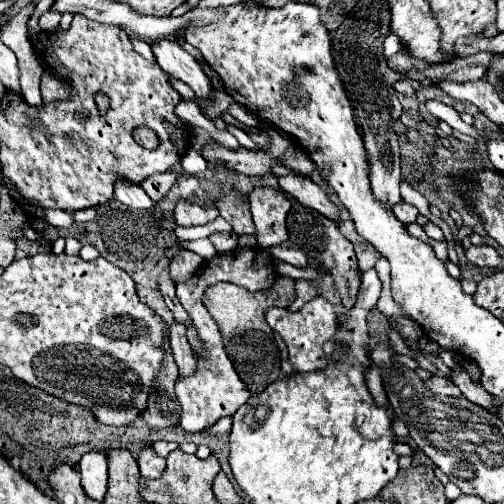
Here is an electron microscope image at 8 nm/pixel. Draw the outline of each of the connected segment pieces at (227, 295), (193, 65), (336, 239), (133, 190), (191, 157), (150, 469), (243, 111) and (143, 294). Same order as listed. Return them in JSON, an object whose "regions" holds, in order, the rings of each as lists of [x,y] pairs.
{"regions":[[[[277,277],[275,287],[271,291],[263,291],[257,295],[249,295],[247,291],[243,291],[243,287],[235,287],[231,283],[219,283],[207,289],[207,295],[203,297],[207,311],[217,321],[219,331],[223,333],[229,359],[233,361],[235,371],[239,373],[241,381],[247,385],[251,393],[261,393],[275,379],[283,377],[279,349],[273,333],[267,333],[269,329],[267,329],[265,313],[271,307],[289,307],[295,299],[297,299],[295,281],[289,277]]],[[[157,39],[151,43],[157,65],[175,79],[187,83],[197,97],[207,97],[211,93],[211,81],[205,77],[201,65],[181,49],[179,43],[169,39]]],[[[293,201],[293,207],[287,215],[287,227],[289,227],[289,245],[295,247],[295,249],[301,249],[305,255],[309,255],[309,261],[319,267],[319,269],[325,269],[333,281],[335,281],[335,287],[341,295],[341,303],[343,303],[343,309],[339,315],[347,313],[353,305],[355,305],[355,297],[357,297],[357,291],[359,291],[359,285],[361,285],[361,275],[359,271],[355,271],[355,251],[353,251],[353,245],[339,233],[337,229],[337,223],[333,223],[331,219],[323,217],[321,213]]],[[[117,183],[117,187],[115,187],[115,199],[119,199],[129,209],[147,211],[147,209],[155,207],[155,203],[149,199],[149,195],[143,191],[143,187],[135,187],[135,183],[133,185],[129,185],[129,183]]],[[[189,149],[181,159],[181,169],[183,173],[203,173],[207,169],[207,161],[201,157],[201,153]]],[[[143,447],[137,455],[137,465],[143,477],[147,479],[157,479],[159,475],[163,475],[163,467],[165,467],[165,459],[159,457],[151,447]]],[[[238,103],[232,104],[228,112],[231,116],[235,117],[238,121],[243,123],[244,125],[247,125],[249,127],[259,127],[260,122],[257,118],[253,117],[249,111],[242,105],[239,105]]],[[[137,287],[137,293],[139,293],[139,301],[145,303],[145,305],[149,305],[165,321],[165,325],[171,325],[173,323],[173,313],[165,305],[165,301],[163,301],[163,297],[161,297],[161,293],[157,289]]]]}

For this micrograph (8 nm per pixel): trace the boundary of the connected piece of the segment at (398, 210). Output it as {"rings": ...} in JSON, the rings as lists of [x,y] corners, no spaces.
{"rings":[[[401,201],[401,203],[397,203],[397,205],[393,207],[393,215],[395,215],[401,223],[409,225],[409,223],[415,223],[415,219],[417,219],[419,211],[417,211],[413,205],[409,205],[409,203]]]}

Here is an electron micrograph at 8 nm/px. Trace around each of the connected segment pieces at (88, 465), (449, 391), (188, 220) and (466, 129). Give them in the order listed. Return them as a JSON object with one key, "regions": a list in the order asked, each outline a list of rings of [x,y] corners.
{"regions":[[[[89,451],[79,461],[81,483],[87,495],[95,501],[103,501],[107,491],[107,453]]],[[[433,377],[433,379],[425,381],[425,385],[427,385],[427,389],[431,389],[433,393],[439,393],[439,395],[451,395],[451,397],[461,395],[461,391],[447,377]]],[[[177,201],[175,209],[173,209],[173,219],[177,221],[177,225],[183,227],[193,227],[193,225],[205,225],[209,221],[213,221],[217,217],[215,207],[199,207],[195,203],[189,201]]],[[[427,101],[427,109],[429,109],[429,113],[435,115],[437,119],[447,121],[455,131],[461,131],[461,133],[465,133],[465,135],[469,135],[469,137],[477,137],[477,139],[481,137],[481,133],[479,133],[473,125],[467,125],[453,107],[443,105],[443,103],[439,103],[439,101]]]]}

